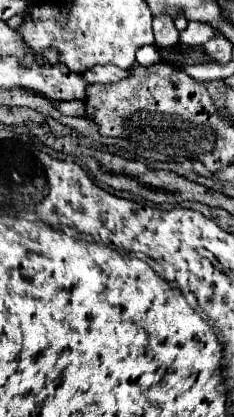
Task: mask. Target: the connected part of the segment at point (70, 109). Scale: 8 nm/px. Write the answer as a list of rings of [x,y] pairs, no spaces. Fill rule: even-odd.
[[[52,102],[54,106],[60,108],[66,116],[86,116],[86,104],[84,102]]]

